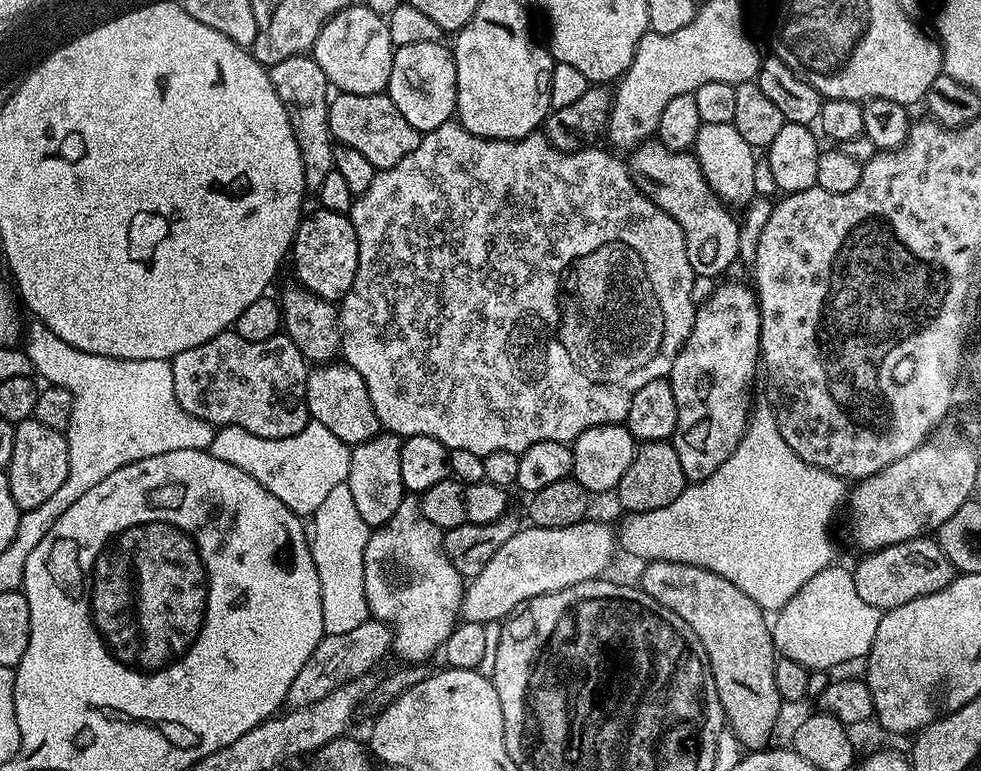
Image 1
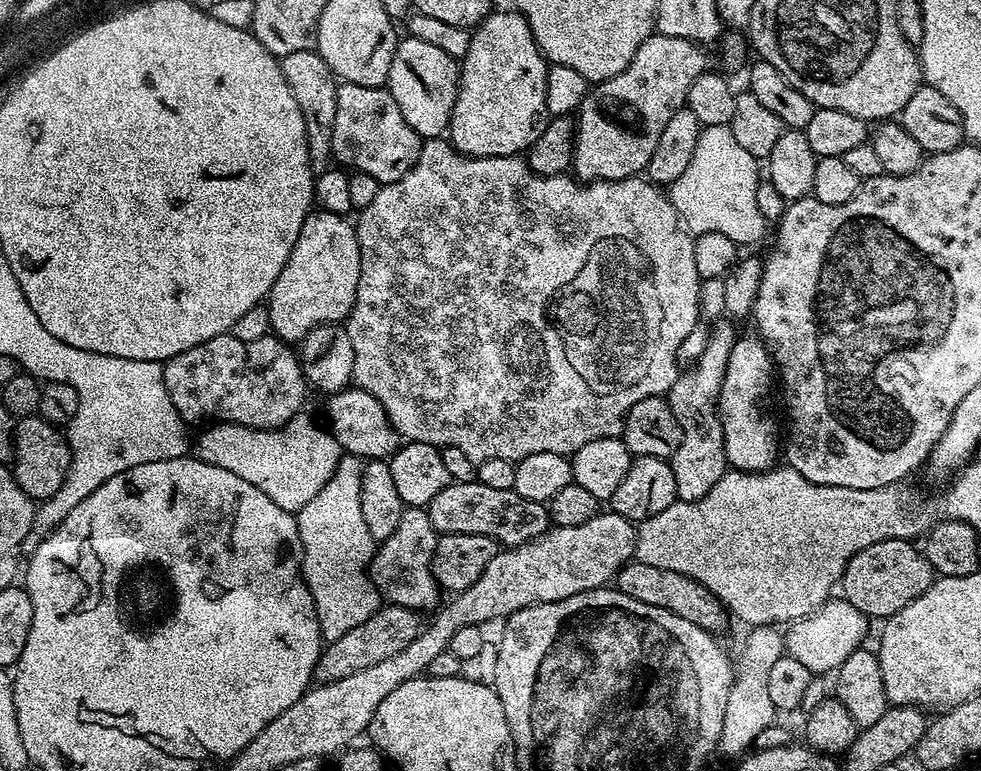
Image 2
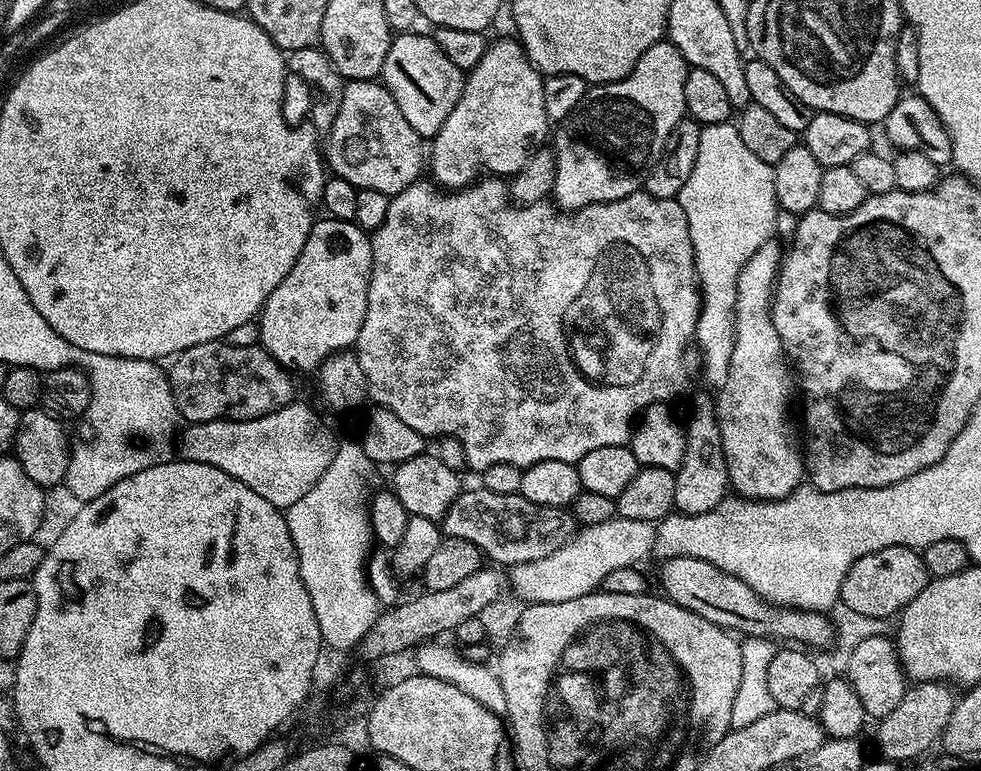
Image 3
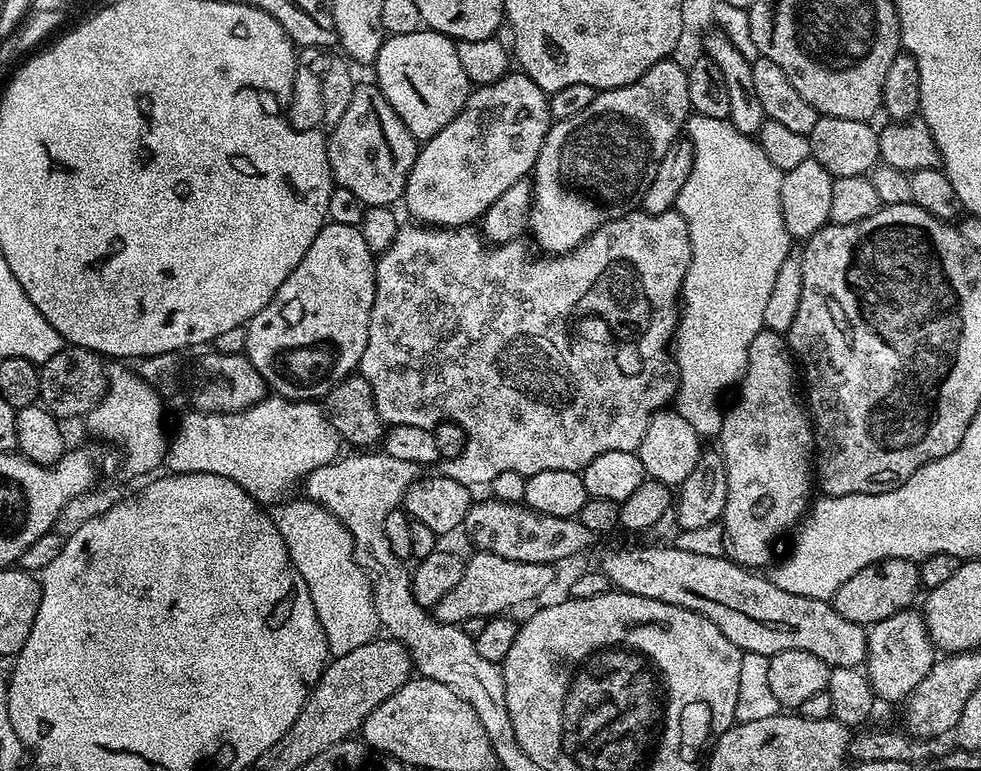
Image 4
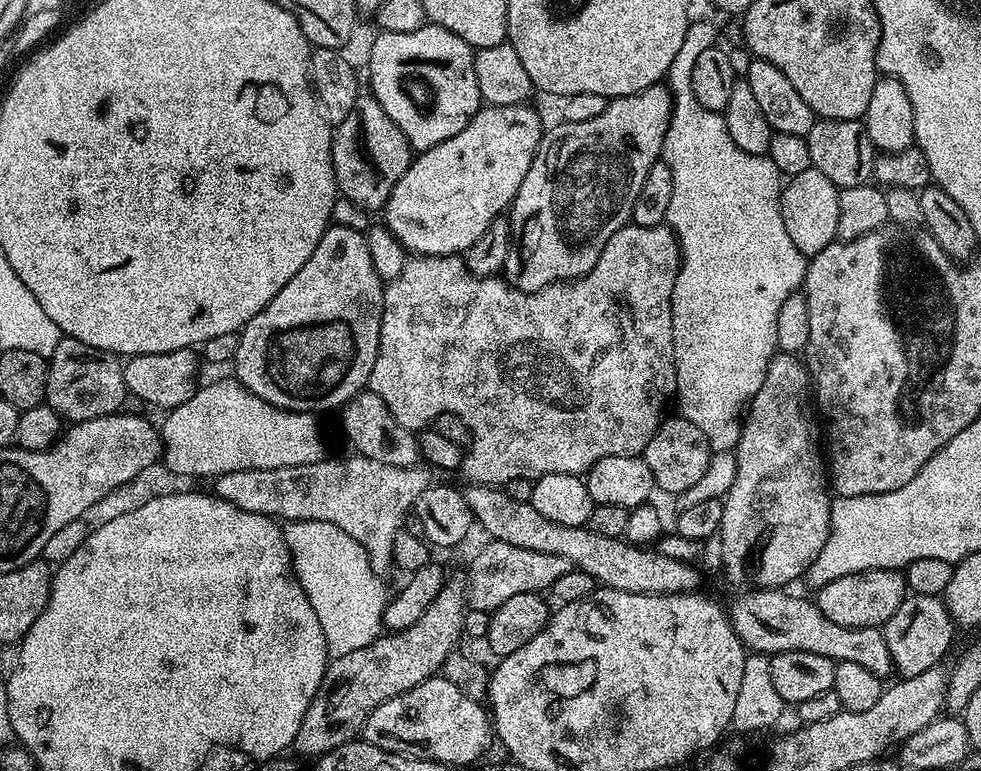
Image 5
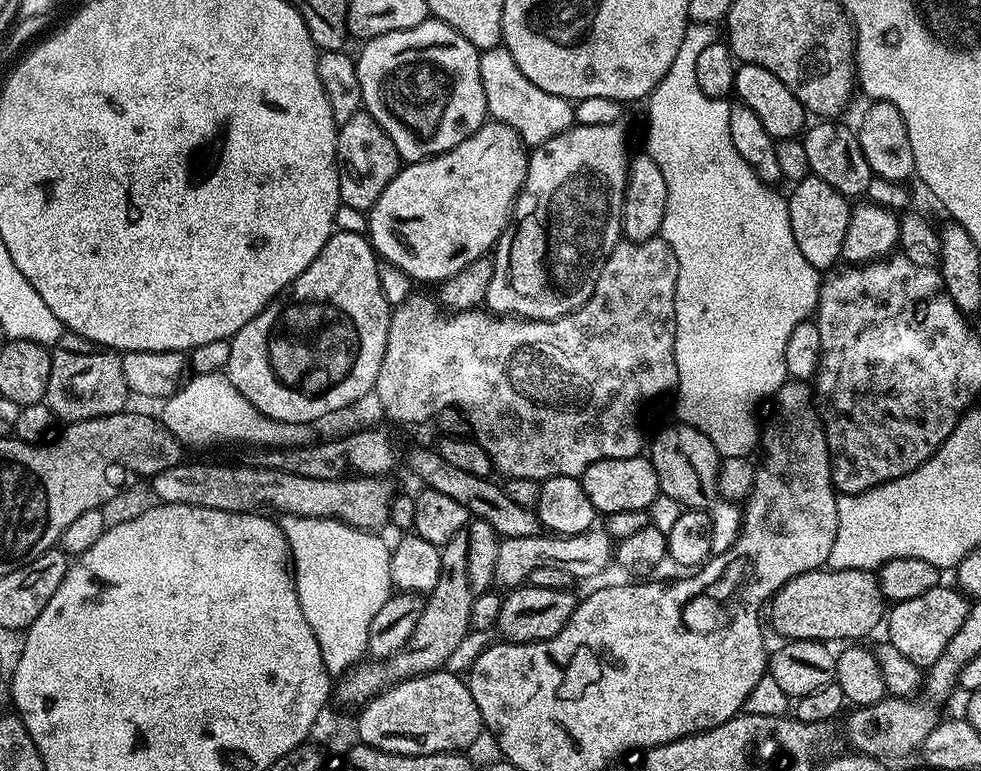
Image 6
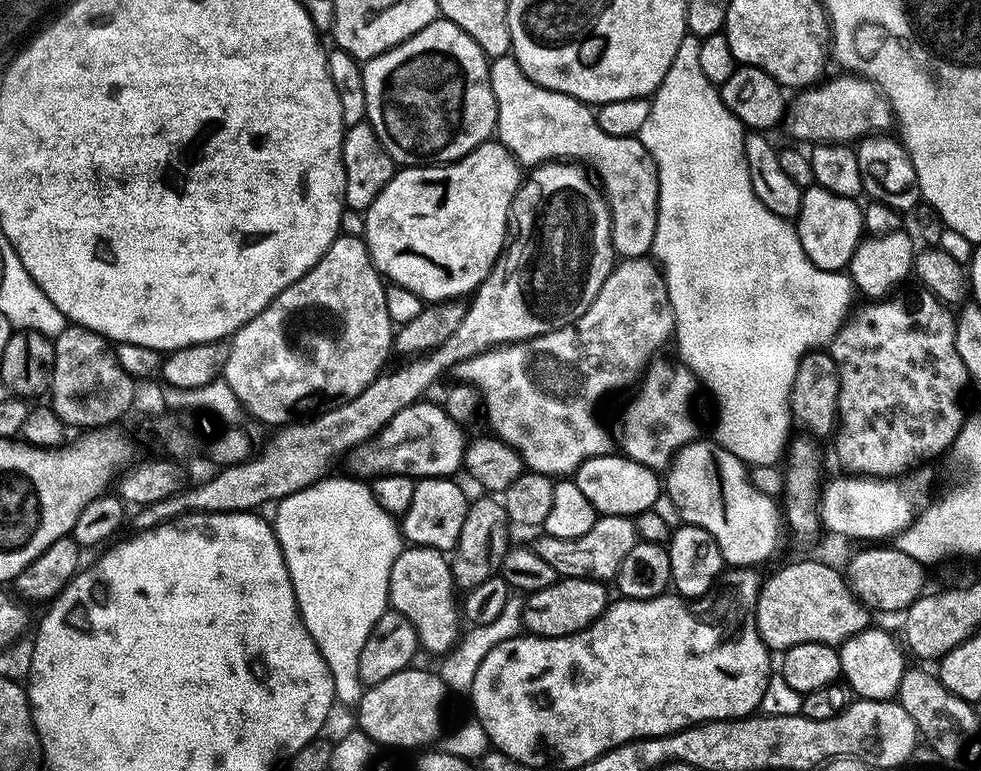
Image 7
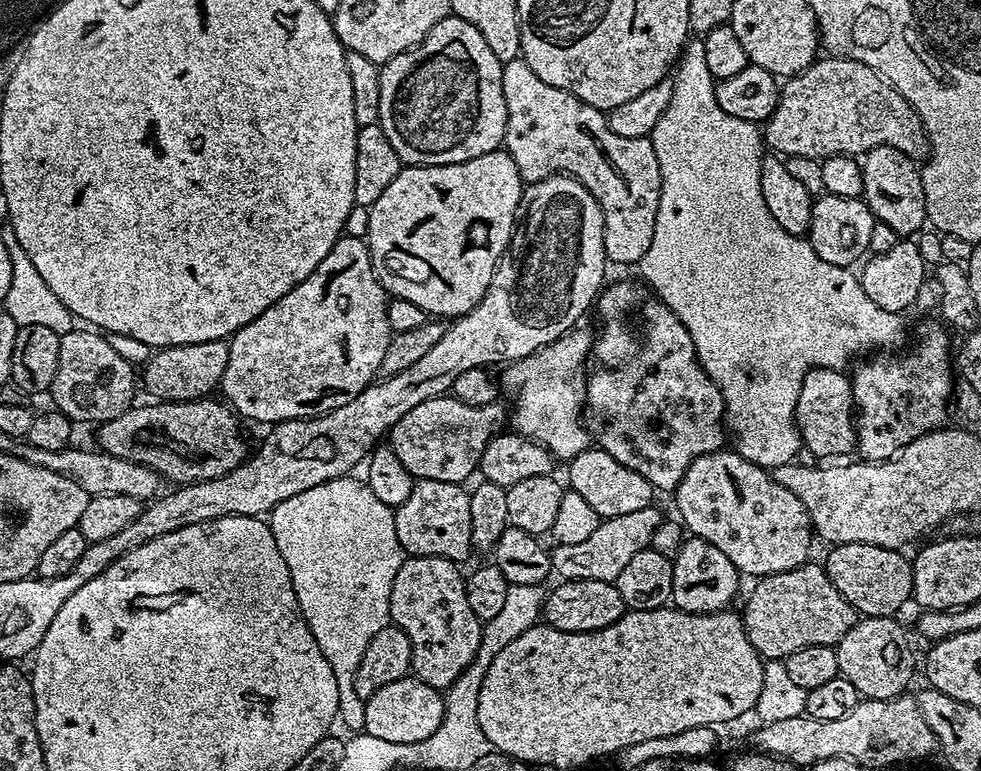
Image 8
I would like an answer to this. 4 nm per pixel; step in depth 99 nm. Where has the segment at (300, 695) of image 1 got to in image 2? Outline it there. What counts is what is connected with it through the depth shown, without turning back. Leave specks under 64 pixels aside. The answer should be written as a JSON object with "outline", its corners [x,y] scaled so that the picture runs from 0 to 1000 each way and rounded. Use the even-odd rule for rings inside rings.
{"outline":[[[405,783],[389,786],[369,812],[361,812],[357,822],[349,822],[349,827],[337,831],[327,844],[320,873],[323,883],[335,887],[349,879],[357,879],[357,874],[365,874],[365,869],[373,869],[373,864],[381,864],[393,853],[402,853],[406,843],[414,843],[422,827],[430,818],[429,795],[423,789],[411,789]]]}

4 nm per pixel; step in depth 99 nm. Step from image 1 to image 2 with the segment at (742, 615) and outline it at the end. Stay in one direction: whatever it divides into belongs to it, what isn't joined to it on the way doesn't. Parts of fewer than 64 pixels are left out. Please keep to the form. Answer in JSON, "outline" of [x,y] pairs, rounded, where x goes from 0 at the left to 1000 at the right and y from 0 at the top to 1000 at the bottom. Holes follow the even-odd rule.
{"outline":[[[645,725],[628,743],[626,761],[634,770],[642,770],[642,776],[650,776],[650,781],[659,781],[659,786],[683,791],[691,796],[691,802],[699,802],[727,822],[734,822],[744,805],[739,785],[726,764],[699,744],[691,744],[691,739],[675,739],[675,734],[659,734],[652,726]]]}

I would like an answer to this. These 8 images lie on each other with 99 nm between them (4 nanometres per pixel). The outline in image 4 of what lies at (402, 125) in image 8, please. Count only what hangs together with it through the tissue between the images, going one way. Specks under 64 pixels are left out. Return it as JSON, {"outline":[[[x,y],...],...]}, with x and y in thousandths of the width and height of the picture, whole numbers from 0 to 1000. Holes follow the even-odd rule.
{"outline":[[[429,39],[422,44],[396,47],[385,65],[381,79],[382,108],[389,117],[393,132],[402,137],[406,153],[410,153],[410,158],[425,183],[431,184],[446,174],[446,169],[451,169],[451,163],[458,161],[477,130],[479,105],[475,91],[471,91],[471,79],[467,75],[465,60],[466,53],[460,52],[458,47],[452,47],[450,42]]]}

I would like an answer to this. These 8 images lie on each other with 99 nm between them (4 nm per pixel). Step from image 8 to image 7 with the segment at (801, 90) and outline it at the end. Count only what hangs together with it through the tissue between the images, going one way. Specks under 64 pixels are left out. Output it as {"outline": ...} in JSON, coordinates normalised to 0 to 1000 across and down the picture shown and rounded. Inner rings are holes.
{"outline":[[[859,97],[821,114],[808,135],[806,131],[801,145],[801,162],[809,180],[828,182],[832,187],[858,187],[873,184],[886,174],[897,174],[910,165],[909,139],[896,114],[880,99]]]}

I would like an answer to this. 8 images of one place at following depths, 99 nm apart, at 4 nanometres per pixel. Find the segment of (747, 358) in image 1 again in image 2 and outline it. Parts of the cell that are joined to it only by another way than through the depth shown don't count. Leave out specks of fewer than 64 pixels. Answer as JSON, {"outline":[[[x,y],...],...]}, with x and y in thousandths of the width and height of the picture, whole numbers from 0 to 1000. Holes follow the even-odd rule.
{"outline":[[[734,419],[725,422],[726,432],[723,433],[709,473],[702,482],[701,479],[694,481],[685,505],[679,510],[683,532],[687,532],[691,553],[695,553],[695,573],[689,588],[683,593],[683,601],[689,621],[689,647],[699,651],[707,651],[724,641],[728,625],[736,621],[743,606],[732,525],[744,454],[751,444],[752,431],[749,431],[744,422]]]}

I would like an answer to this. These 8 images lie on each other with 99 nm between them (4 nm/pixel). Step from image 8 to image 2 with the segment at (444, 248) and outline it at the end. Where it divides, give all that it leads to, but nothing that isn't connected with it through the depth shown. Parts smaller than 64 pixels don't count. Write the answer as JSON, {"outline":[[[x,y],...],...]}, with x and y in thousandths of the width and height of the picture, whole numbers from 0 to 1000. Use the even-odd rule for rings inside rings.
{"outline":[[[504,13],[490,31],[480,38],[479,60],[468,84],[469,115],[461,152],[457,160],[456,180],[474,202],[529,202],[537,198],[548,174],[557,169],[561,154],[557,137],[557,101],[561,87],[546,57],[535,21],[529,14]]]}

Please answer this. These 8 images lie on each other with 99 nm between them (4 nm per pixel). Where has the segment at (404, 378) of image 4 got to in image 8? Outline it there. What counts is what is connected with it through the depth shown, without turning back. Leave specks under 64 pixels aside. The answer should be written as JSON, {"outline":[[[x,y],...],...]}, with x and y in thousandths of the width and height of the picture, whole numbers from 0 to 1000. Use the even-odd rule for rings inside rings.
{"outline":[[[584,428],[570,436],[564,446],[549,451],[547,457],[531,467],[521,468],[513,479],[512,498],[522,507],[520,550],[529,564],[548,573],[568,598],[578,599],[593,589],[601,578],[599,555],[595,551],[595,506],[597,481],[595,471],[599,457],[604,455],[606,441],[601,435]]]}

